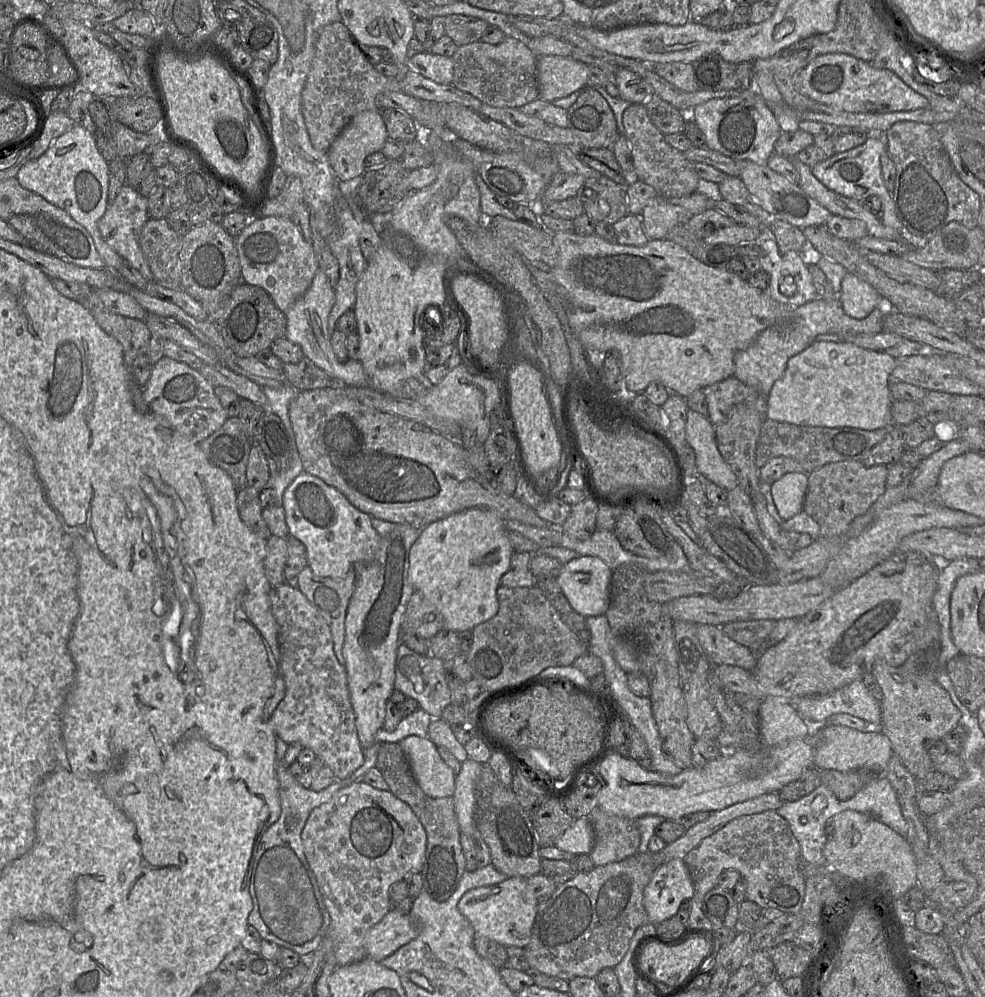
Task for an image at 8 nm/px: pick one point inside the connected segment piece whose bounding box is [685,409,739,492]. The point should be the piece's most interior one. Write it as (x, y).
(700, 433)

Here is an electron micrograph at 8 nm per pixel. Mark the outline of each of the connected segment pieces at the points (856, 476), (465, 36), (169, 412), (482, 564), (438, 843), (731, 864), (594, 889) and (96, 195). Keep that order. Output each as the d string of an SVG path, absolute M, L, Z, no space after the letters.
M862 461L829 463L809 473L803 510L818 523L821 539L844 534L857 517L866 513L885 493L887 475L887 465L867 468Z
M451 14L445 17L445 34L459 47L480 41L489 24L478 18Z
M163 356L153 365L150 378L143 386L143 398L149 411L165 418L185 439L199 444L228 419L227 412L215 395L214 388L198 370Z
M472 508L462 512L452 514L446 518L435 521L427 525L421 530L419 537L412 544L409 551L409 580L415 590L420 591L425 598L432 603L444 620L444 629L460 633L465 630L473 630L473 628L494 617L499 609L497 588L500 586L500 579L510 568L511 556L513 555L513 547L508 537L505 527L505 521L494 511L483 508Z
M382 743L378 749L375 767L381 772L389 786L389 791L411 807L424 827L427 845L425 861L421 870L423 890L438 902L446 901L456 890L466 871L453 796L444 798L427 796L414 779L409 762L399 743Z
M776 810L737 817L713 834L705 837L684 858L695 893L705 894L716 886L723 871L734 869L741 874L746 883L745 899L757 903L760 907L775 908L784 914L799 913L805 895L805 878L799 870L801 848L794 837L788 822Z
M637 852L626 859L606 864L604 866L594 867L588 873L576 873L576 875L563 884L557 885L552 896L545 902L539 903L537 914L532 926L531 937L529 943L524 947L524 957L531 968L545 973L549 976L558 977L564 980L570 980L574 977L595 977L598 972L604 968L613 968L623 959L629 948L630 941L640 926L650 924L648 915L643 906L643 891L656 871L656 855L651 852Z
M75 123L70 130L57 137L40 157L27 161L16 178L22 187L61 208L85 227L105 267L118 272L124 259L104 241L98 228L98 221L108 208L109 165L95 137L85 127Z

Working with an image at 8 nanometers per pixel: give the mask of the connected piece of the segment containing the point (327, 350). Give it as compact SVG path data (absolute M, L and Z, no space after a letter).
M318 269L307 291L285 312L287 319L286 337L299 345L305 357L328 373L335 382L354 387L369 387L369 379L362 364L353 359L340 361L332 348L331 335L328 329L328 318L335 304L335 289L325 273Z

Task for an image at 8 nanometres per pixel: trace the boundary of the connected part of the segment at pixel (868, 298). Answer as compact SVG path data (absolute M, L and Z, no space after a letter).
M847 272L839 294L844 312L855 319L866 318L875 308L885 303L883 296L868 282Z

